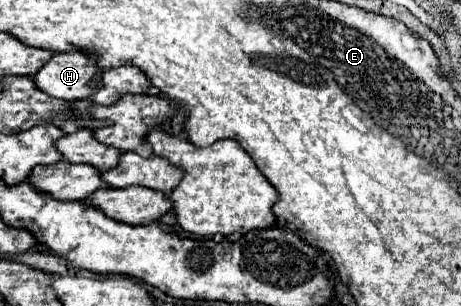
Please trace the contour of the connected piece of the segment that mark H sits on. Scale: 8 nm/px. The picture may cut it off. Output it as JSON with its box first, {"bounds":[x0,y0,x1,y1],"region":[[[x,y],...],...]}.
{"bounds":[33,52,101,100],"region":[[[65,52],[65,54],[53,54],[51,60],[33,76],[33,82],[39,90],[47,92],[49,96],[61,100],[77,100],[77,98],[89,98],[95,92],[99,74],[101,70],[95,66],[93,56],[83,52]]]}

